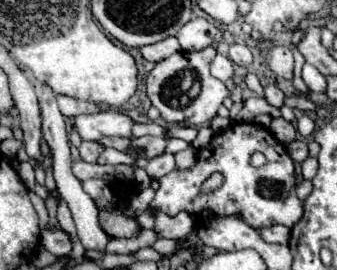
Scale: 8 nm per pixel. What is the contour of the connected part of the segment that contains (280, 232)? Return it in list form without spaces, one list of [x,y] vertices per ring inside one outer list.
[[[272,225],[268,229],[262,229],[262,239],[266,243],[288,245],[288,241],[290,241],[290,229],[286,225]]]

